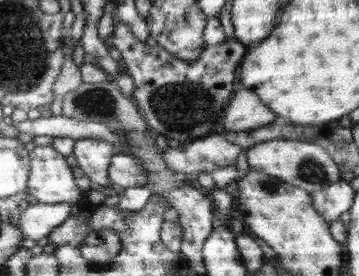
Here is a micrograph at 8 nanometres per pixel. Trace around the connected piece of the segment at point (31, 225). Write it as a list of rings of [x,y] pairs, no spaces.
[[[41,202],[29,205],[19,217],[19,228],[23,230],[23,236],[36,241],[45,239],[57,225],[69,217],[72,205],[71,203],[43,204]]]

